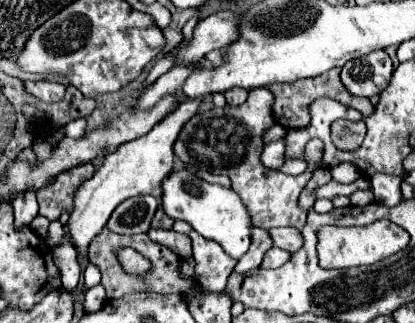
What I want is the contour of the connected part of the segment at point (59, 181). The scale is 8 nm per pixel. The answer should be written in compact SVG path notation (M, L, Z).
M84 163L84 165L78 165L76 169L68 169L68 173L62 173L60 177L56 177L52 187L40 189L40 193L36 193L38 203L40 203L40 215L54 221L60 217L60 213L64 209L72 211L72 195L76 191L76 187L84 179L92 177L92 173L94 173L94 165Z

